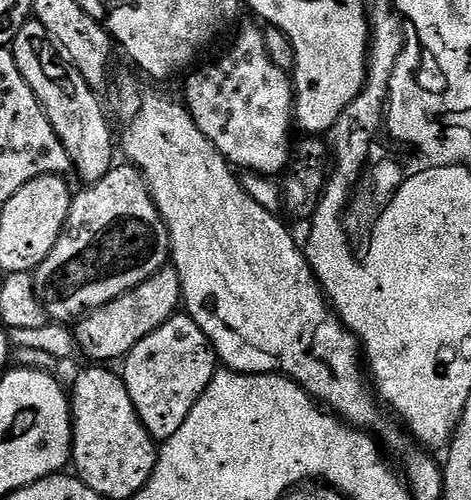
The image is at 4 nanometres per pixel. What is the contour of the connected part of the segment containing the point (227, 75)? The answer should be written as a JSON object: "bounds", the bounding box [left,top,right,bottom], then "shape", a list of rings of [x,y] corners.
{"bounds":[184,24,294,178],"shape":[[[246,24],[239,30],[234,45],[215,64],[195,67],[185,77],[184,107],[196,122],[200,134],[204,134],[204,138],[208,138],[208,142],[212,142],[212,146],[216,146],[218,153],[235,169],[274,178],[285,173],[292,155],[290,128],[294,124],[294,86],[287,69],[285,72],[270,57],[266,49],[266,36],[257,28],[259,25],[254,24]]]}

